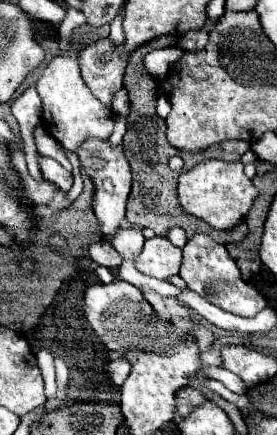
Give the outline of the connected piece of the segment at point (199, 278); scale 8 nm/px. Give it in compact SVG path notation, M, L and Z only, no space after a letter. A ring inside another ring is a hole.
M205 233L193 235L193 239L189 239L187 245L183 247L183 265L181 265L179 275L185 279L189 289L199 291L213 305L217 305L233 315L239 315L239 317L253 317L253 309L245 309L245 297L227 295L227 287L235 287L237 283L244 281L237 264L230 257L225 246L215 243Z

